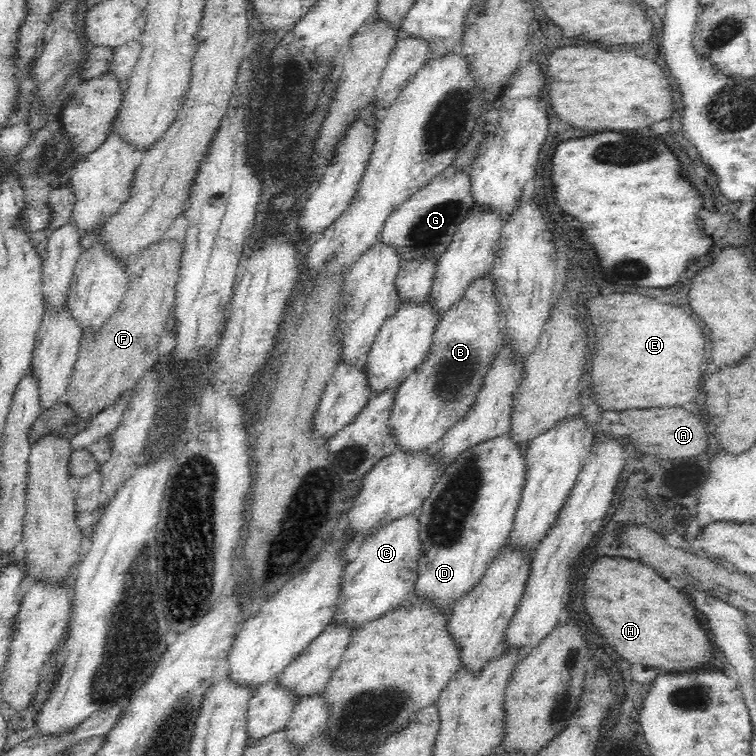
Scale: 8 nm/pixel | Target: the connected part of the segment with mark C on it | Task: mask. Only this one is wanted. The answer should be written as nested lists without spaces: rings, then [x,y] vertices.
[[[406,513],[379,524],[359,547],[354,548],[332,621],[348,621],[356,630],[362,623],[397,607],[414,590],[421,554],[420,521],[416,514]]]

